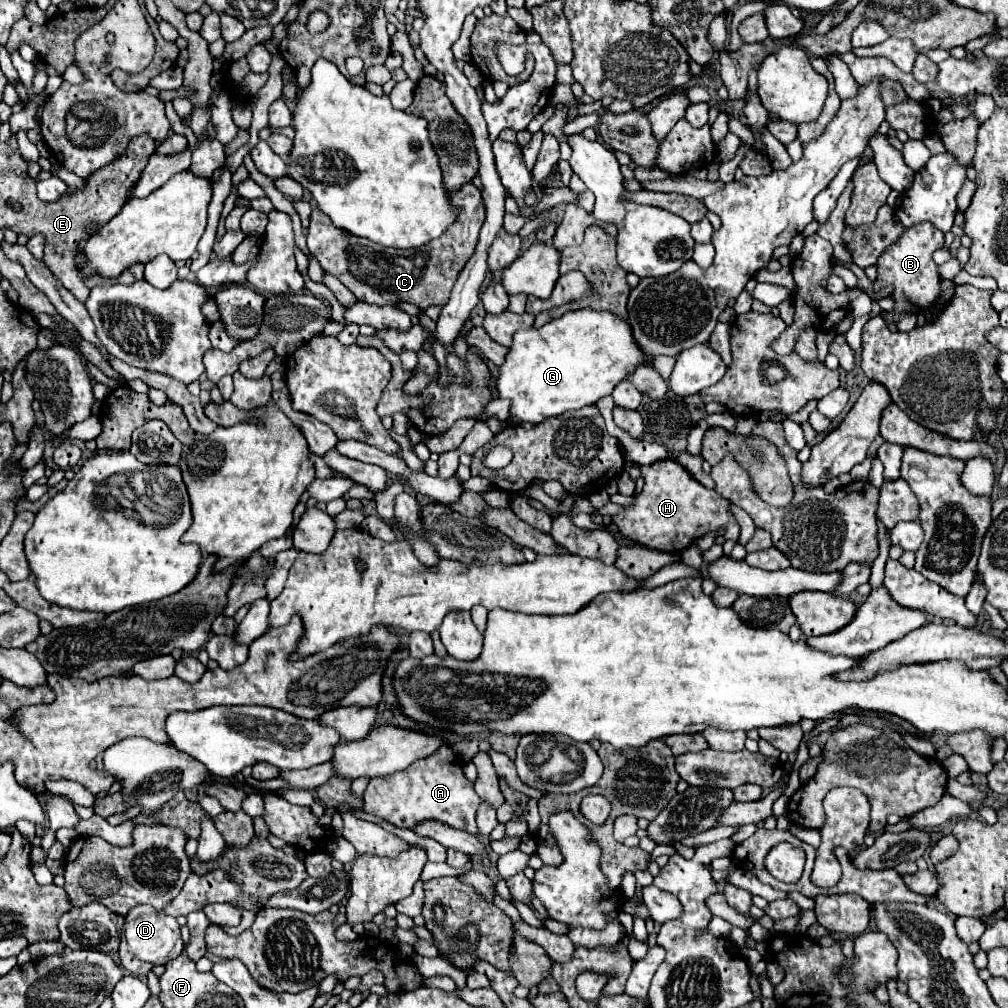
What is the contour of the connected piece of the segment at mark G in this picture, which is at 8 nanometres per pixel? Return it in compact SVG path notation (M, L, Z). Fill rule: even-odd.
M579 309L579 311L569 311L561 319L553 319L539 329L531 327L527 331L517 331L513 335L513 345L509 349L509 355L505 363L499 367L497 393L499 397L513 401L511 417L535 425L547 417L557 417L565 411L597 403L599 399L611 395L615 385L619 385L623 379L635 373L637 367L651 365L651 363L653 359L641 353L641 347L633 337L631 325L625 319L617 317L615 313Z

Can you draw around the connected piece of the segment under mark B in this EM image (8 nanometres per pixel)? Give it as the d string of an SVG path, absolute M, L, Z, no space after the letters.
M923 221L921 225L913 225L907 227L905 233L893 243L889 245L889 249L885 249L885 253L881 253L881 257L877 259L877 283L883 285L893 285L893 297L895 297L895 307L893 311L885 313L887 319L891 319L895 323L897 317L901 317L901 311L919 311L923 307L929 307L935 303L935 299L939 297L939 273L937 273L937 265L933 263L931 255L943 247L943 233L929 221Z

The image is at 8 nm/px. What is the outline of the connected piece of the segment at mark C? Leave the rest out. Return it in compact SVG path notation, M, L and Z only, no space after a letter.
M473 183L463 185L455 195L451 195L451 201L455 207L461 207L457 221L441 237L437 237L437 241L421 245L421 249L407 251L387 249L369 239L355 237L343 229L337 229L329 217L315 207L307 233L309 253L321 263L323 271L335 275L359 301L375 305L413 303L419 309L427 309L431 305L441 307L445 301L449 301L449 293L461 269L475 251L479 231L485 221L485 205L479 189Z

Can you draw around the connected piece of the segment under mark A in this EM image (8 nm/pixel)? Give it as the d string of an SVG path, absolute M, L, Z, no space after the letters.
M443 745L431 757L415 761L401 773L391 773L389 777L373 777L363 795L365 813L377 815L395 827L413 829L425 819L437 819L471 835L479 835L475 825L475 811L479 801L481 799L477 797L473 783L463 775L461 763L449 745Z

